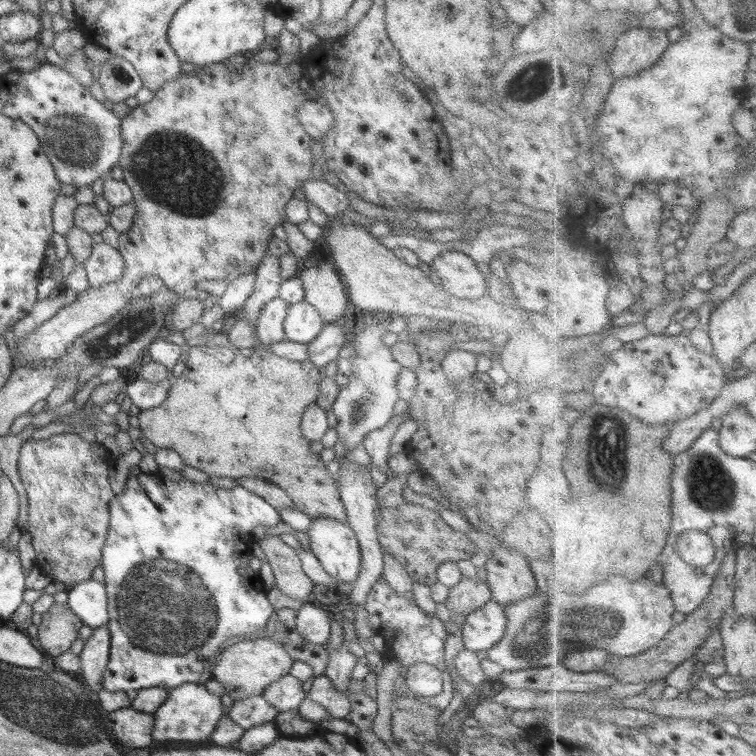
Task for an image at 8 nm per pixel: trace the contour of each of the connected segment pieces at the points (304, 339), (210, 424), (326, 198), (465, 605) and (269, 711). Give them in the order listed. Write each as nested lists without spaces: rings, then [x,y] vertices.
[[[306,301],[289,305],[283,322],[285,338],[300,344],[312,342],[325,325],[325,319]]]
[[[225,331],[215,333],[214,337],[208,340],[205,345],[191,346],[185,348],[188,352],[188,361],[185,363],[187,367],[180,377],[172,381],[172,387],[169,390],[166,400],[162,402],[161,406],[153,409],[140,411],[136,418],[139,420],[141,436],[143,437],[145,445],[153,448],[170,448],[175,450],[184,461],[186,466],[198,468],[202,472],[208,474],[210,477],[245,479],[254,478],[262,479],[268,483],[275,484],[280,487],[292,499],[294,507],[302,513],[310,516],[310,518],[332,518],[340,523],[348,522],[348,515],[346,515],[346,507],[340,499],[340,494],[337,484],[330,480],[328,474],[327,463],[322,461],[322,457],[316,453],[312,453],[309,449],[309,441],[303,437],[301,431],[301,420],[306,409],[318,398],[320,394],[321,379],[323,378],[323,371],[314,366],[312,361],[308,359],[302,362],[292,362],[288,359],[282,358],[271,351],[269,347],[262,347],[261,349],[252,348],[249,353],[243,353],[243,350],[236,348],[226,337]]]
[[[310,178],[302,181],[299,188],[304,192],[305,200],[321,208],[330,219],[337,218],[346,208],[353,210],[346,194],[325,179]]]
[[[463,576],[461,581],[453,586],[444,604],[451,614],[468,616],[490,600],[491,590],[486,582],[477,577],[471,579]]]
[[[262,695],[235,700],[228,712],[238,726],[244,730],[269,722],[276,722],[279,712]]]

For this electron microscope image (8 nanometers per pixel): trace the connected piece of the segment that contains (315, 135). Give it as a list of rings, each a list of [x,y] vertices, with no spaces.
[[[307,98],[306,102],[297,108],[297,114],[304,131],[314,140],[323,139],[328,134],[333,114],[323,101]]]

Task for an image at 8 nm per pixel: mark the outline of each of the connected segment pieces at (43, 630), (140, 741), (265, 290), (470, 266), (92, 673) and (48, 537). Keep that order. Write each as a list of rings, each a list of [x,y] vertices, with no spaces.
[[[54,603],[46,613],[42,614],[37,642],[40,642],[49,659],[57,657],[66,652],[72,646],[72,642],[79,638],[78,630],[82,626],[80,618],[67,604]]]
[[[131,706],[108,713],[106,728],[114,740],[132,748],[144,748],[154,744],[151,735],[154,728],[154,715],[146,714]]]
[[[270,251],[261,258],[260,264],[255,270],[256,284],[252,295],[248,297],[244,306],[244,314],[248,322],[255,330],[255,320],[260,314],[260,310],[273,298],[279,296],[282,276],[280,275],[280,259]]]
[[[442,251],[430,265],[442,278],[442,286],[458,298],[485,297],[487,284],[485,276],[476,266],[476,261],[460,251]]]
[[[100,626],[85,640],[84,648],[79,654],[81,669],[76,675],[81,674],[86,686],[90,686],[95,692],[102,689],[100,679],[109,661],[110,645],[111,632],[106,626]]]
[[[77,433],[56,434],[42,440],[28,438],[21,444],[17,466],[28,496],[27,524],[37,553],[34,564],[50,574],[54,581],[63,582],[67,590],[92,579],[94,568],[101,564],[109,529],[109,503],[115,496],[108,476],[113,462],[110,451],[98,442],[84,441]]]

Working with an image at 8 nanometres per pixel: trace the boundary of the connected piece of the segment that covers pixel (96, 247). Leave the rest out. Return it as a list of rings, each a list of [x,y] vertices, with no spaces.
[[[104,242],[94,243],[86,263],[90,288],[100,288],[104,284],[114,284],[124,274],[123,256],[117,248]]]

